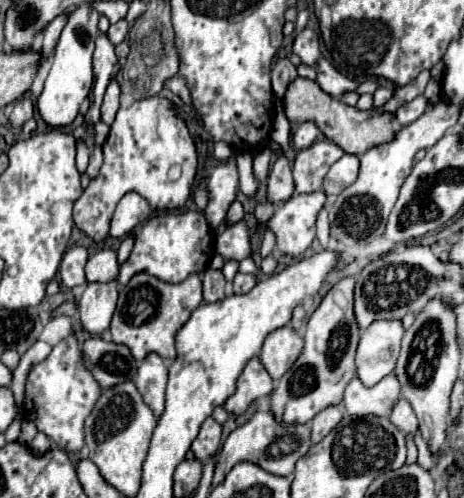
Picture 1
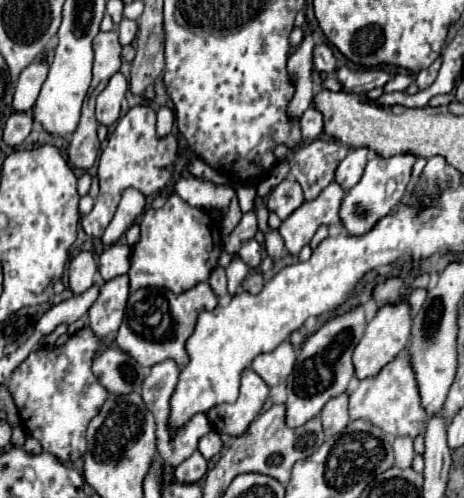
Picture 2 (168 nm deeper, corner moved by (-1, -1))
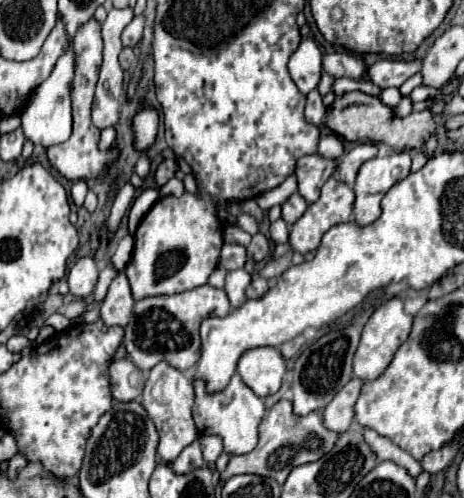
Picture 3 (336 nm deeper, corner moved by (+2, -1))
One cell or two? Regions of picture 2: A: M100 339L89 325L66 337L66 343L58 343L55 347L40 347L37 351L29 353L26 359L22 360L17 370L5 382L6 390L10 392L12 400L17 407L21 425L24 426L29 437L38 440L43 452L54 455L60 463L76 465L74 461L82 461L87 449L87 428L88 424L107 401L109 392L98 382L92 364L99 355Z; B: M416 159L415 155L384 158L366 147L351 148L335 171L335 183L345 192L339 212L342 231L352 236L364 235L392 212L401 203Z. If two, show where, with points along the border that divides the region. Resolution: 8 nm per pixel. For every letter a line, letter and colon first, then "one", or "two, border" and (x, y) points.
A: one
B: two, border (372, 153), (367, 159), (360, 178), (345, 192)

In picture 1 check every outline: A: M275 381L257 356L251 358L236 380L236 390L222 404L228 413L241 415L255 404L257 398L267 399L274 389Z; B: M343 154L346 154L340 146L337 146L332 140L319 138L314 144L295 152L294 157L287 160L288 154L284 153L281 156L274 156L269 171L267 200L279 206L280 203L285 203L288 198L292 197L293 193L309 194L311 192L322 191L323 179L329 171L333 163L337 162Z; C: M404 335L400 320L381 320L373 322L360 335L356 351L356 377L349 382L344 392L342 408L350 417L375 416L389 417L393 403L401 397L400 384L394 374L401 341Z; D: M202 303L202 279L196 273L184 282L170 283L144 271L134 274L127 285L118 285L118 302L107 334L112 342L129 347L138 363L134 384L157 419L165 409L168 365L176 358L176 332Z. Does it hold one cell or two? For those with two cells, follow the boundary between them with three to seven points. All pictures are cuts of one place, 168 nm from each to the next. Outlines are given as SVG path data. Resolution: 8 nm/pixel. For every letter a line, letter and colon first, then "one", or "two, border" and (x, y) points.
A: one
B: two, border (292, 160), (291, 174), (296, 192)
C: two, border (393, 373), (388, 373), (372, 386), (365, 385), (357, 375)
D: two, border (168, 362), (155, 351), (149, 351), (138, 363)

